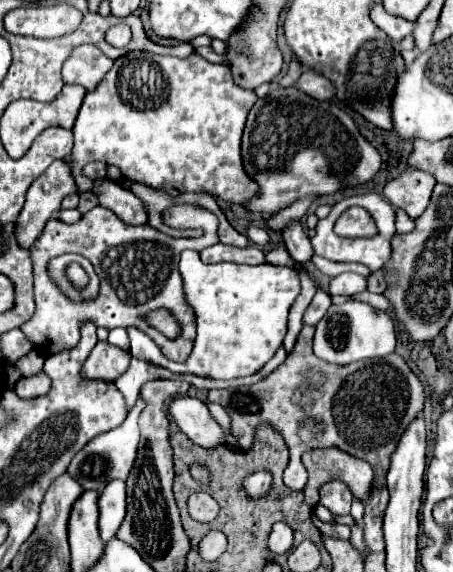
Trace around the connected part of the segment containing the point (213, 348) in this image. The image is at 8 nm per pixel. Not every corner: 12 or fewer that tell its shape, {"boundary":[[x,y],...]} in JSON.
{"boundary":[[200,261],[180,275],[196,315],[184,363],[138,327],[132,355],[236,379],[266,365],[300,293],[294,269]]}

